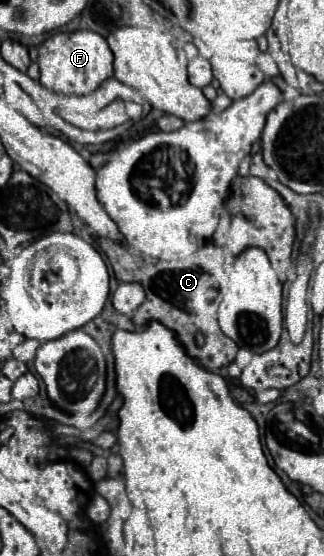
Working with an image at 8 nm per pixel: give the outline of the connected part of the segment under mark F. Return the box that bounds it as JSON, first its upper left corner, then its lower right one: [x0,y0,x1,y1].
[38,30,112,94]

